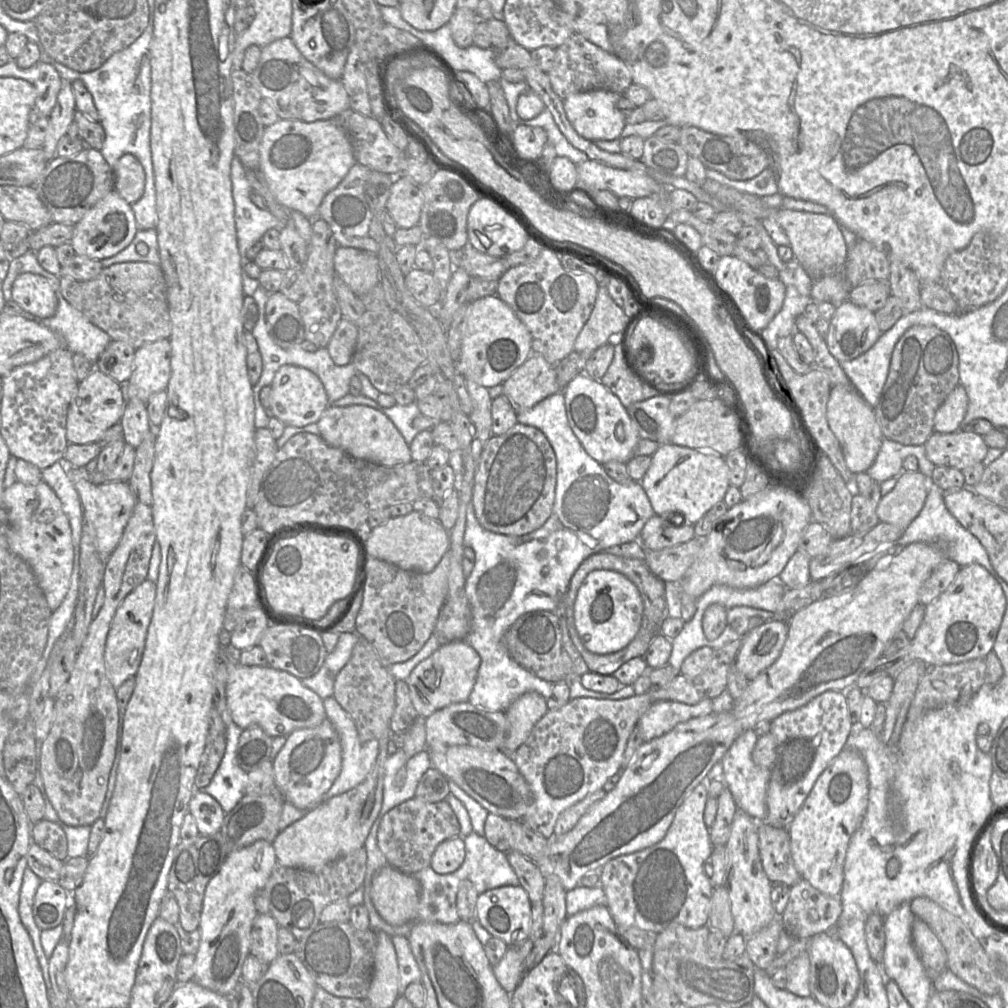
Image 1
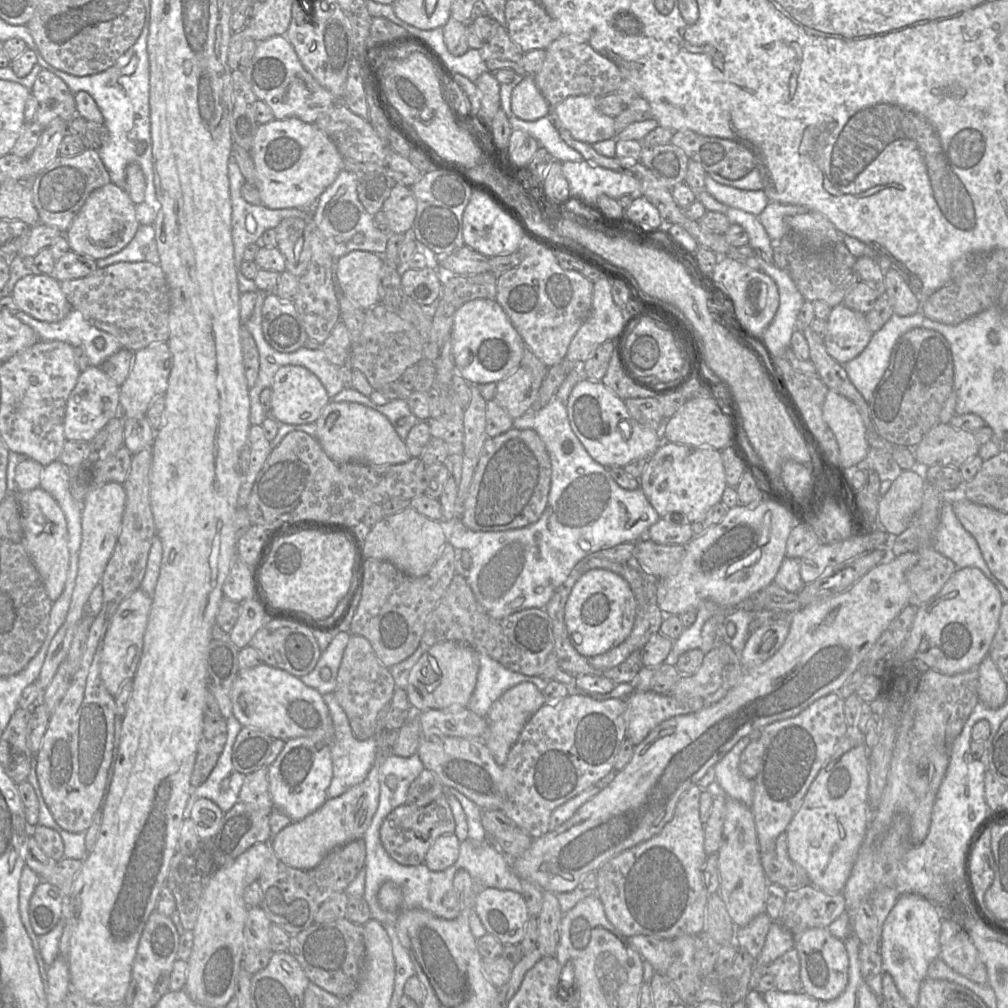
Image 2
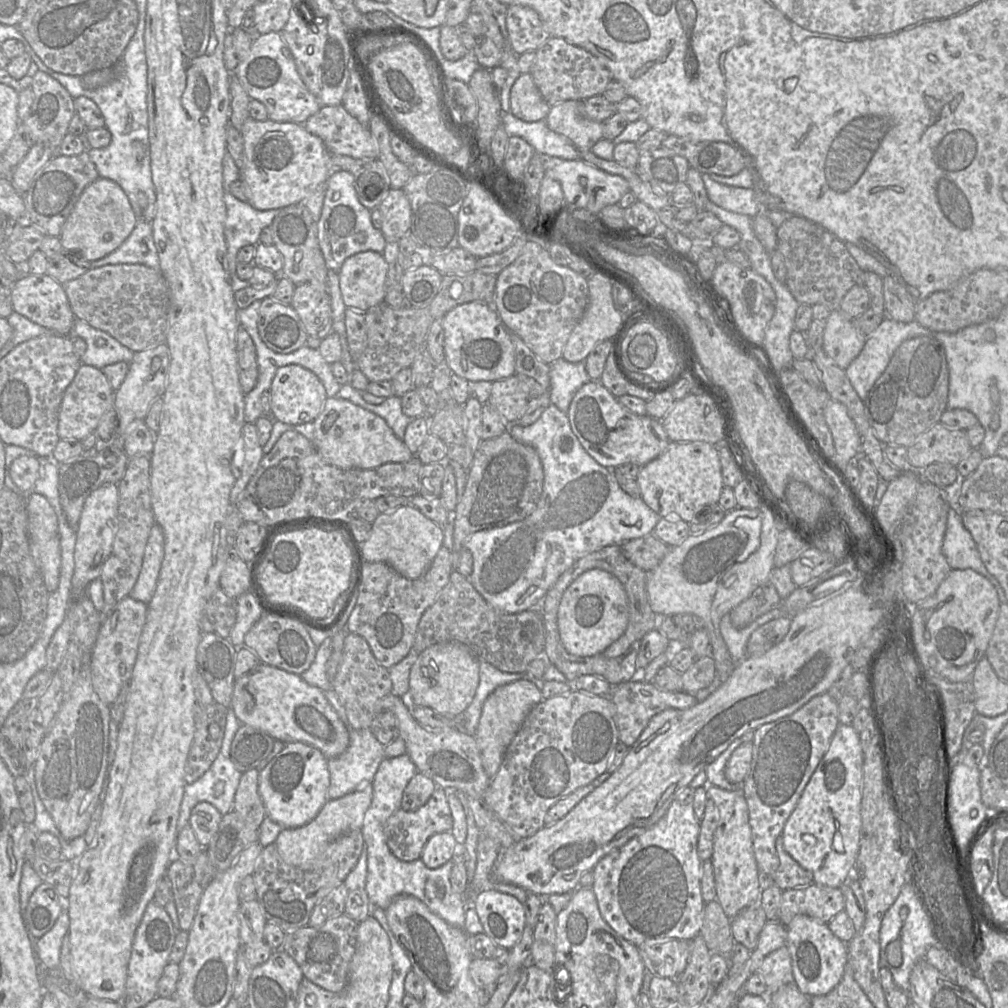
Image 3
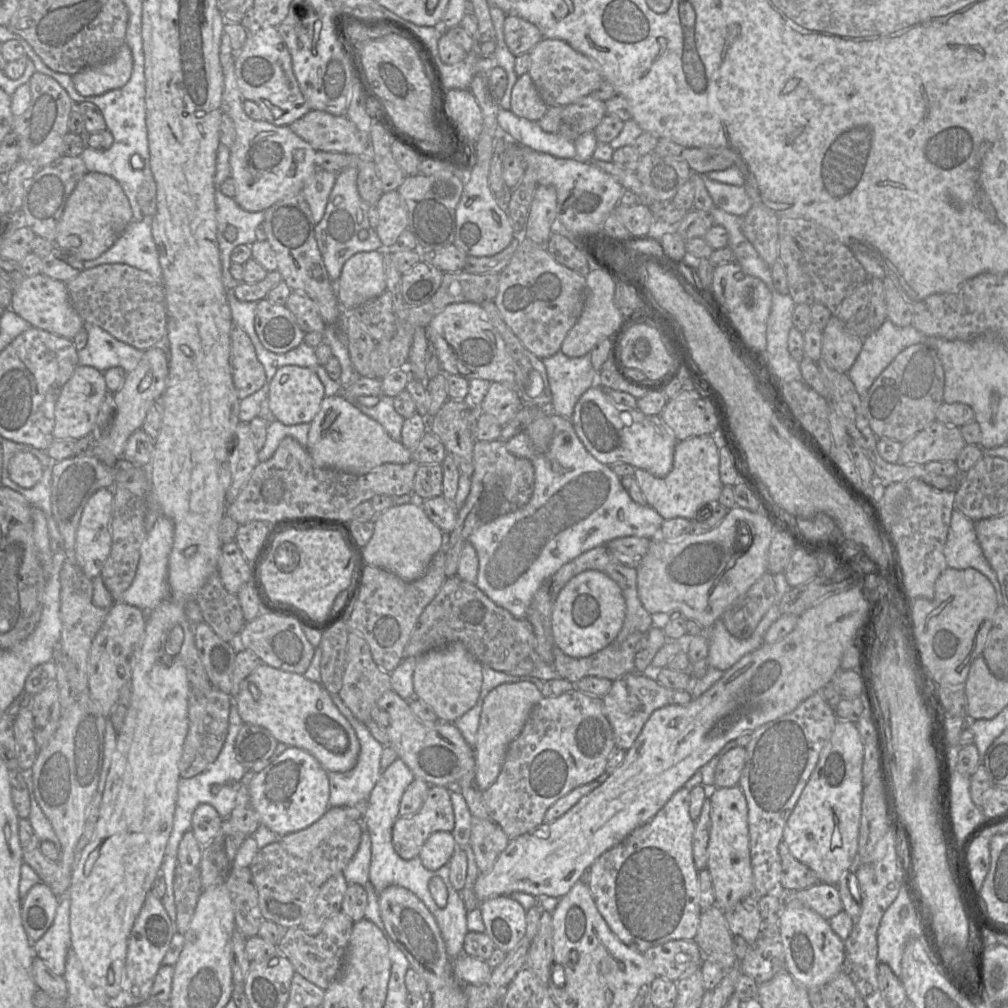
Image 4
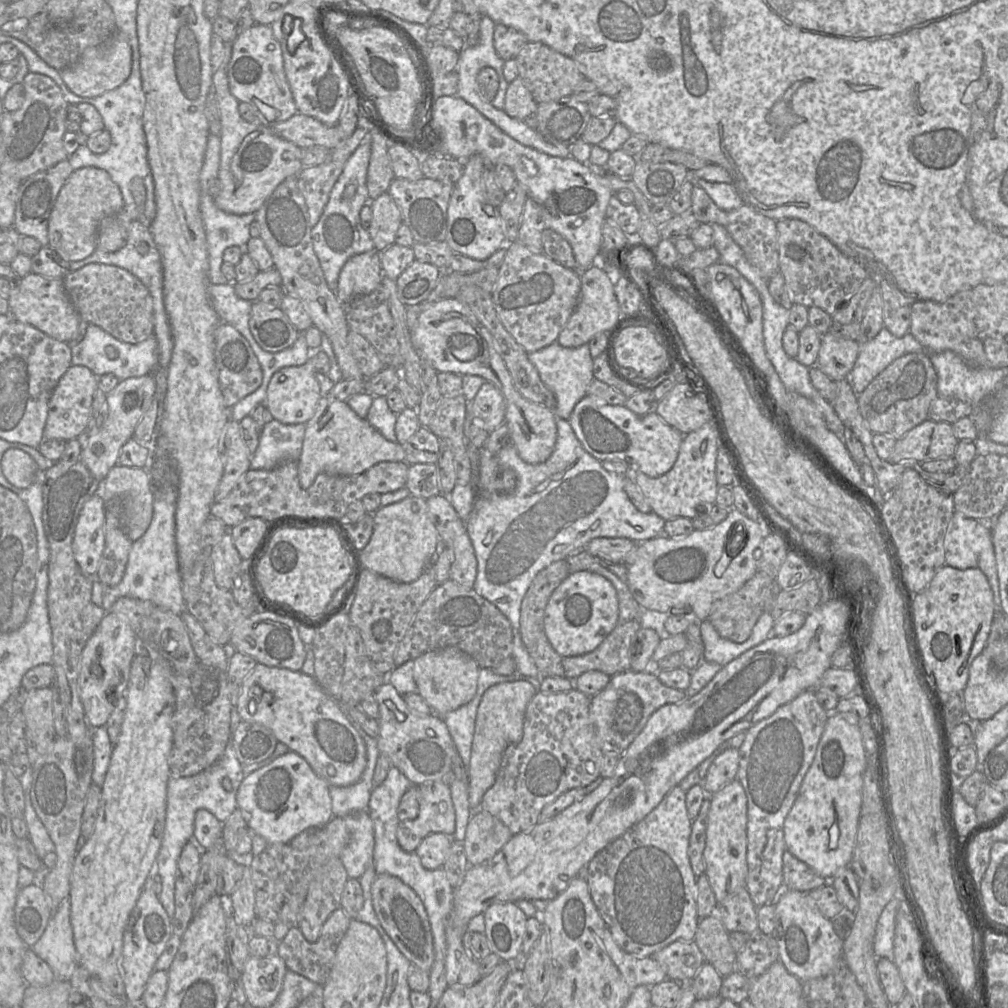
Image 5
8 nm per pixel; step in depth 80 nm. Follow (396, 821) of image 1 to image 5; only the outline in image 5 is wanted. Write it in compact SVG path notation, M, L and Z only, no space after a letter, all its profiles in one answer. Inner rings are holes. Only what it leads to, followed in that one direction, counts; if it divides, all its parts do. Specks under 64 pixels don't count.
M442 780L426 781L418 786L419 813L412 820L400 821L396 837L406 852L415 852L421 841L433 833L452 837L455 831L455 809L450 785Z

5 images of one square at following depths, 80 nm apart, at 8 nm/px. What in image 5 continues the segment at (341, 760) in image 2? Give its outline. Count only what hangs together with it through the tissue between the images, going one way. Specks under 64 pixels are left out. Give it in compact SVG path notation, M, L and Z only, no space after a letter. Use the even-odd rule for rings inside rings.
M347 716L353 727L363 739L366 747L366 766L359 780L349 786L330 786L332 812L334 817L345 817L355 812L367 810L376 762L380 756L376 738L370 737L361 726Z

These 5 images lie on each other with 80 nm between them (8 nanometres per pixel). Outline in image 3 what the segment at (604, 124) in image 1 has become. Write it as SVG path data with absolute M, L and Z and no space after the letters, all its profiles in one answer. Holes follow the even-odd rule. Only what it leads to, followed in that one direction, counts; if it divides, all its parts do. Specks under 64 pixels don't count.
M566 100L551 106L546 117L548 127L568 137L579 151L591 150L603 138L603 123L580 114L583 100Z

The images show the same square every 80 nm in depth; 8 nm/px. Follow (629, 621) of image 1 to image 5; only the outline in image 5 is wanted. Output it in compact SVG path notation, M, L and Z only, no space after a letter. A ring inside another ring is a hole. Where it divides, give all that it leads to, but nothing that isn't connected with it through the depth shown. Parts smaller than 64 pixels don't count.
M589 572L571 573L551 594L544 614L546 636L562 657L579 656L595 650L614 630L619 619L616 589L605 577Z

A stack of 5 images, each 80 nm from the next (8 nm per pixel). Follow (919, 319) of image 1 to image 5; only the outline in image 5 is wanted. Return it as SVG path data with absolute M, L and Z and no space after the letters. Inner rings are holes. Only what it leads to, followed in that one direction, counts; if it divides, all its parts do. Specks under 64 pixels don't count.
M883 327L873 339L861 346L848 380L859 395L895 359L922 351L926 350L910 332L898 338Z

